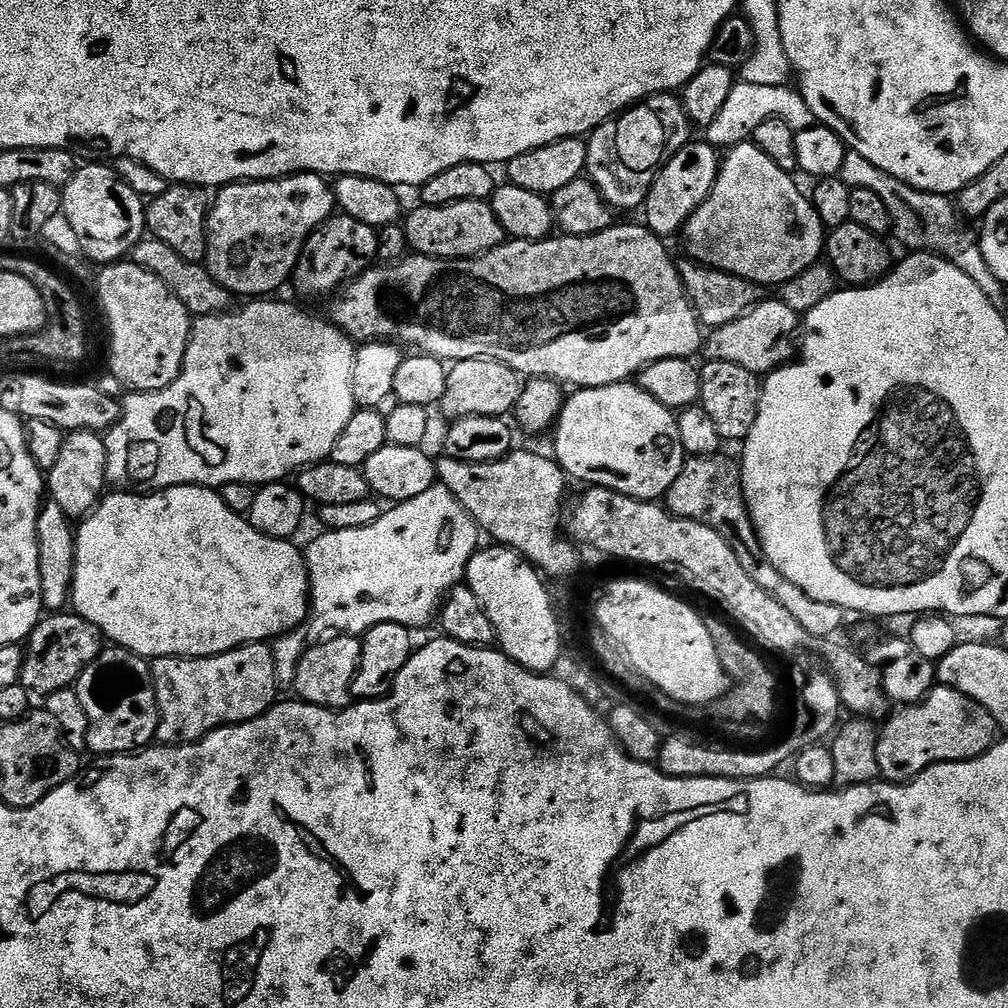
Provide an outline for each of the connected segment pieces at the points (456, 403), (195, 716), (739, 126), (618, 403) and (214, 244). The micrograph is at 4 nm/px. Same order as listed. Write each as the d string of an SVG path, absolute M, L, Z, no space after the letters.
M485 356L466 358L455 361L448 368L446 394L442 394L438 411L445 416L445 421L460 420L464 416L499 416L507 417L520 400L522 377L510 366Z
M267 643L244 644L241 648L235 648L217 656L198 656L195 658L187 656L158 656L151 661L150 667L152 669L152 684L156 687L156 701L160 707L160 725L156 731L156 740L160 744L192 744L196 740L201 740L206 734L224 727L225 724L241 724L242 722L250 722L254 718L258 718L263 712L268 711L273 704L277 703L278 700L278 696L276 696L276 691L278 691L276 663L272 657L271 647Z
M739 81L734 90L730 92L729 97L726 98L726 103L722 106L718 117L714 118L714 122L710 124L708 129L705 129L704 138L707 143L716 146L717 149L727 150L749 141L754 130L762 122L766 122L772 117L786 121L796 133L810 129L818 122L799 89L789 85L759 86Z
M636 382L581 388L565 399L560 419L554 425L554 459L573 481L585 480L585 485L609 488L621 496L632 496L635 500L659 501L667 497L686 459L676 417L677 413L673 409L662 406L658 398L646 394L646 390L642 390Z
M297 172L295 176L282 176L278 180L246 180L235 184L225 184L215 193L208 210L208 259L206 267L208 273L220 283L220 285L230 293L240 298L268 298L285 283L292 279L292 272L296 269L296 263L300 253L304 250L304 243L310 238L310 234L315 228L320 228L337 211L336 193L333 185L325 177L315 172Z

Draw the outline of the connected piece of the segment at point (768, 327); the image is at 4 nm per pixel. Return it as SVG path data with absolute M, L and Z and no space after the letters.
M764 298L749 312L742 314L742 318L734 318L734 322L726 322L726 326L711 329L702 345L702 352L708 360L734 362L734 366L742 366L742 370L750 370L763 378L774 369L783 368L797 359L801 332L801 313L790 310L782 299Z

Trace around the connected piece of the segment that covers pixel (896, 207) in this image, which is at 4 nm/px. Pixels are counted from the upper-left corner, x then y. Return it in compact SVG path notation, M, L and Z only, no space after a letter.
M851 150L846 154L846 158L842 158L839 178L846 187L871 190L873 194L878 194L878 198L882 198L882 202L886 202L886 210L890 210L892 219L891 235L897 236L908 250L916 254L941 256L963 273L969 274L997 307L1003 305L1005 285L994 276L986 264L985 256L981 252L979 233L962 228L962 220L953 197L912 188L906 182L888 176L886 170L874 166L874 162L866 162L862 154Z

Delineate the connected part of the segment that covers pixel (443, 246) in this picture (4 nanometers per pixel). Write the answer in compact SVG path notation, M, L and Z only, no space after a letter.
M487 200L416 206L406 220L407 216L402 227L408 239L408 247L417 256L433 256L439 260L467 260L473 256L483 256L506 240L502 222L498 222L491 203Z

